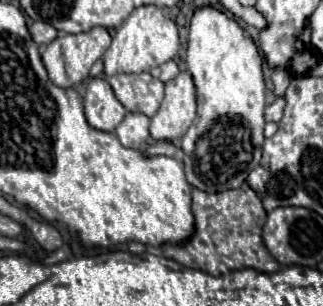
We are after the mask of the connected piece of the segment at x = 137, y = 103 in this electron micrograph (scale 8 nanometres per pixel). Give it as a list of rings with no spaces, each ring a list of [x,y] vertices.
[[[149,72],[141,74],[117,74],[107,78],[117,100],[129,112],[141,112],[145,116],[153,116],[163,100],[165,84],[153,78]]]

